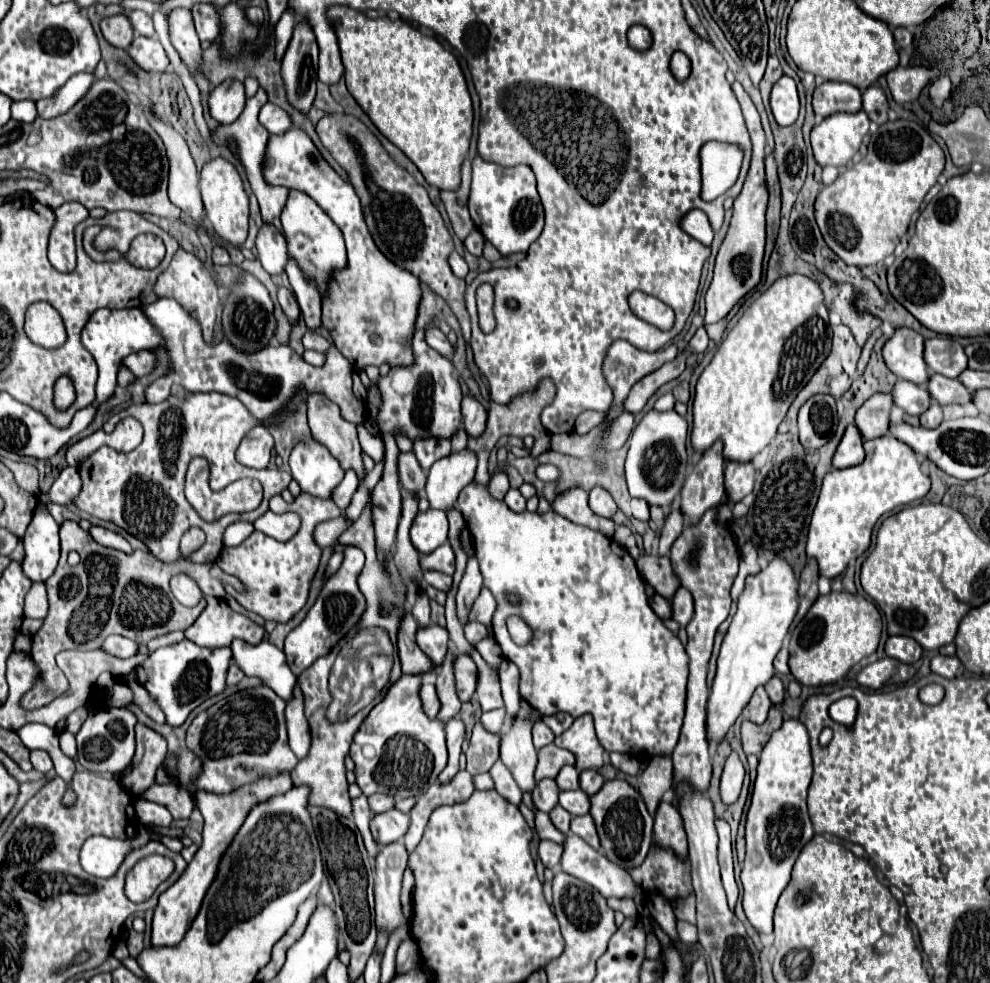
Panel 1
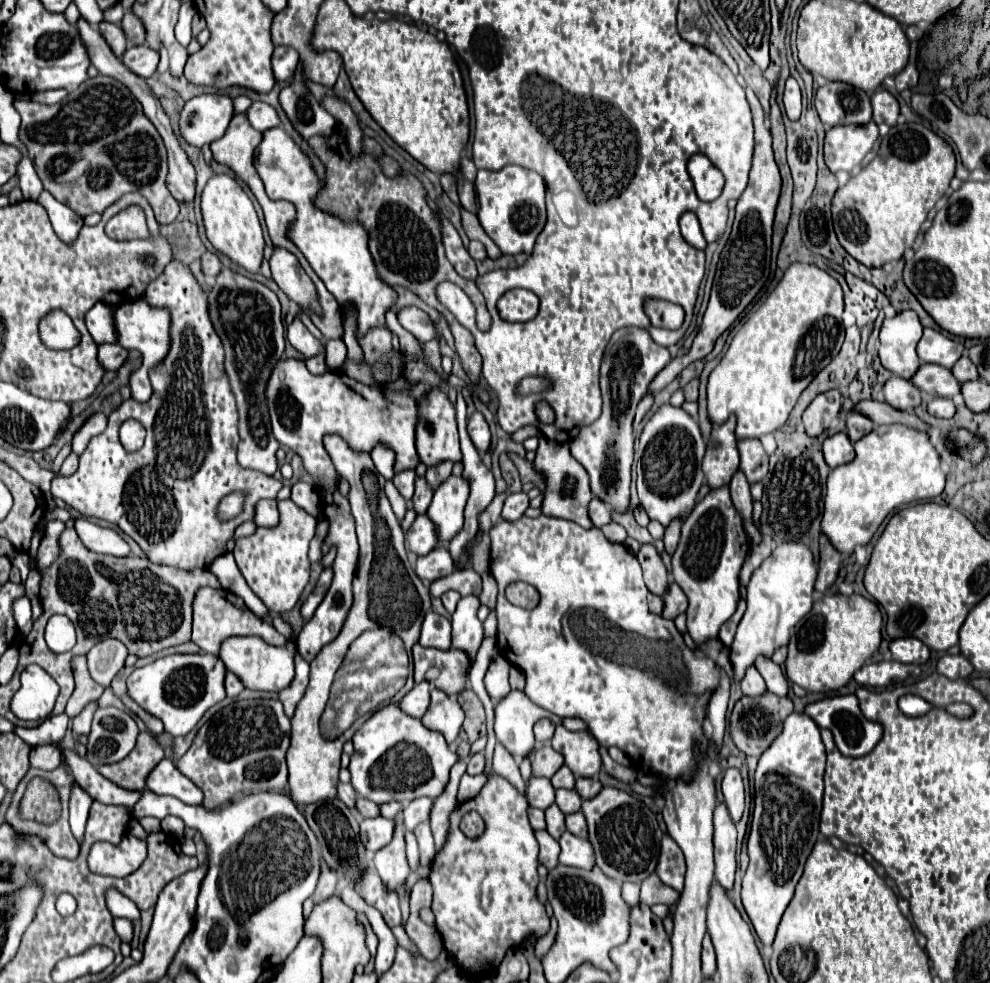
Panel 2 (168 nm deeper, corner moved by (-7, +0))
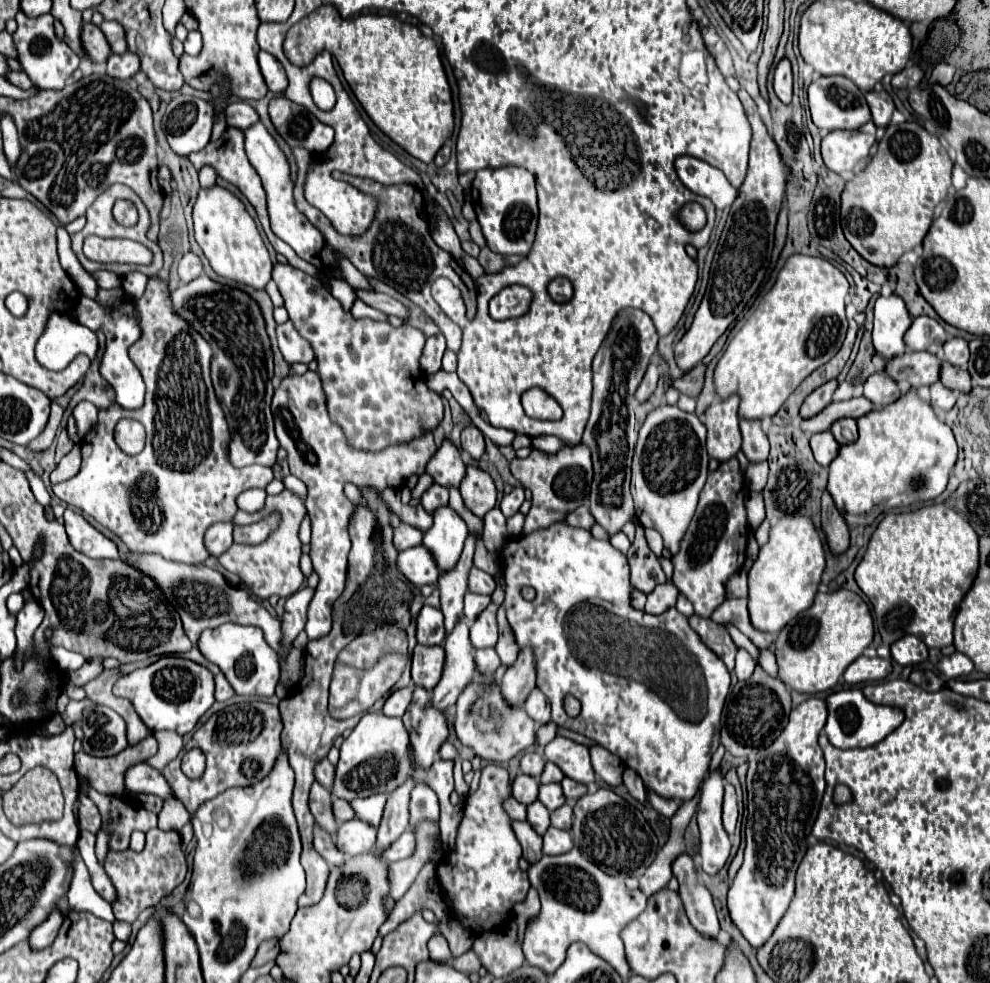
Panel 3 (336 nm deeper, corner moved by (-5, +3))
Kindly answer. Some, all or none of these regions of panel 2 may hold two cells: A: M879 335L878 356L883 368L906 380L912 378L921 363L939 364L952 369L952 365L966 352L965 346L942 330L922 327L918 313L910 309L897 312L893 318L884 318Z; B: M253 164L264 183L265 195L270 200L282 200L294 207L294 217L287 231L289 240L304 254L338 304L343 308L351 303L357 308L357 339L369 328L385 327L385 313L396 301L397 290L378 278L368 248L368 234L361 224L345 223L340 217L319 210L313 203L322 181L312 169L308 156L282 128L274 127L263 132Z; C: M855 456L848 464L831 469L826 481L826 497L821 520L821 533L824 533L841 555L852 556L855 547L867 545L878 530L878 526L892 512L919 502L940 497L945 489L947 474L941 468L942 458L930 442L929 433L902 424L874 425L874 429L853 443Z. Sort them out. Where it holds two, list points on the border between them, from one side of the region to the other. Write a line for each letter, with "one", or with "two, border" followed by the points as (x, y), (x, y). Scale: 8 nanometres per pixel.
A: two, border (923, 327), (915, 345), (917, 357), (921, 362)
B: one
C: one

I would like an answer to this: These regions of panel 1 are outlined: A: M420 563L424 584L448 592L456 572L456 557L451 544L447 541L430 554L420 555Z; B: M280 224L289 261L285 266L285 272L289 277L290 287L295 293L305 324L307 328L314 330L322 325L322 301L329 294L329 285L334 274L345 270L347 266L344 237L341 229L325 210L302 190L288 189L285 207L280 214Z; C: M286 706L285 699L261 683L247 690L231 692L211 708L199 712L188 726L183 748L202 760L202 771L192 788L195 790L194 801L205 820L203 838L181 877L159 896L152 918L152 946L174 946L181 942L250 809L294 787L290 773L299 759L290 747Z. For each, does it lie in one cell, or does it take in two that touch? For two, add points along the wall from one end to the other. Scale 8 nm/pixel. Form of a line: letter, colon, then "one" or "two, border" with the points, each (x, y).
A: two, border (423, 570), (434, 569), (444, 572), (451, 577)
B: two, border (289, 262), (291, 261), (297, 266), (303, 277), (317, 290), (317, 293), (323, 299)
C: two, border (289, 773), (285, 770), (264, 775), (228, 792), (213, 792), (199, 788), (195, 790)

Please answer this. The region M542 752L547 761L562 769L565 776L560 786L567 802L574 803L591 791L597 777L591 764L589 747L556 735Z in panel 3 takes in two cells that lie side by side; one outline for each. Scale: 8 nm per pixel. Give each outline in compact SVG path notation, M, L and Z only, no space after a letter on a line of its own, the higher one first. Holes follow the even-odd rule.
M556 735L542 752L543 757L558 765L566 777L589 787L594 785L597 777L591 764L589 747L586 745Z
M564 776L564 779L560 782L560 786L562 786L563 789L563 796L566 796L567 802L571 803L578 801L580 797L591 791L591 787L577 783L574 779L566 776Z

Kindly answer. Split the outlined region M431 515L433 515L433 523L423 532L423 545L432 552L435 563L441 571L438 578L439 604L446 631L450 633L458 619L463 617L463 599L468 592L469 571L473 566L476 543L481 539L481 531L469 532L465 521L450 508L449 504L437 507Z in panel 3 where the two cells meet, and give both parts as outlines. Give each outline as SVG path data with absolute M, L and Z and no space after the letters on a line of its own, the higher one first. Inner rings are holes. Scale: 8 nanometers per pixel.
M449 504L437 507L431 515L433 523L423 532L423 545L434 555L440 571L446 572L453 569L460 559L469 530Z
M481 531L469 532L454 568L441 572L438 578L439 604L447 633L452 632L458 619L463 617L463 599L468 592L469 571L478 539L481 539Z

